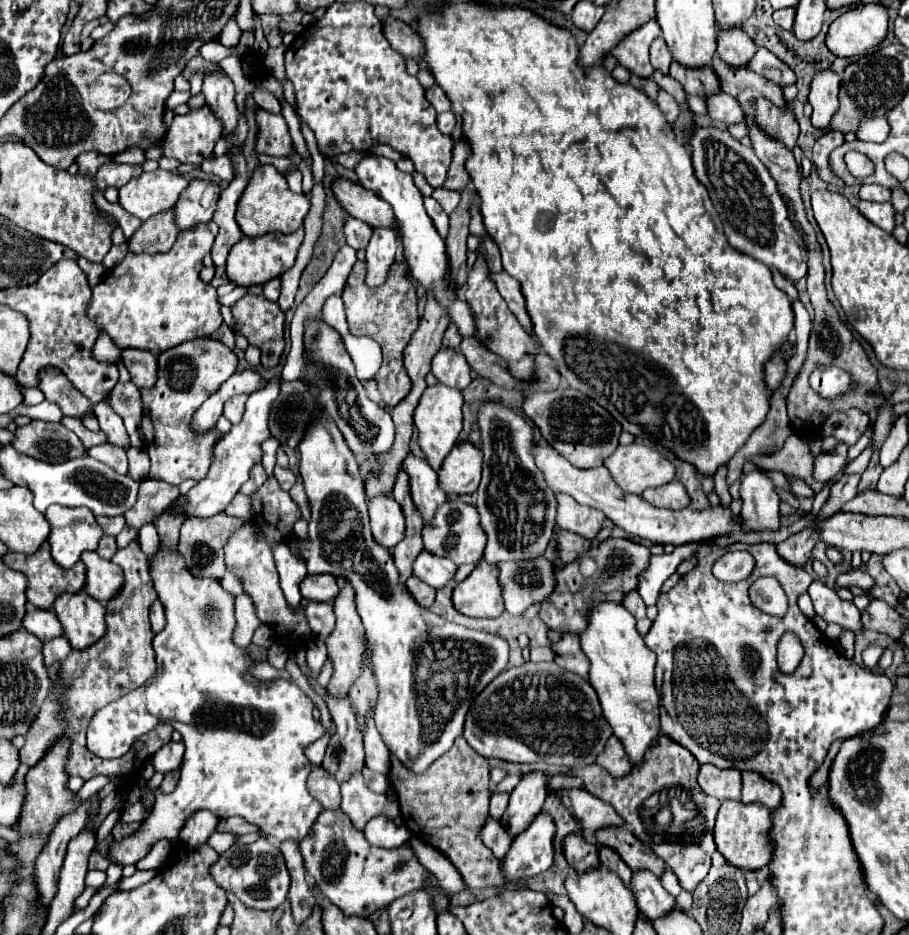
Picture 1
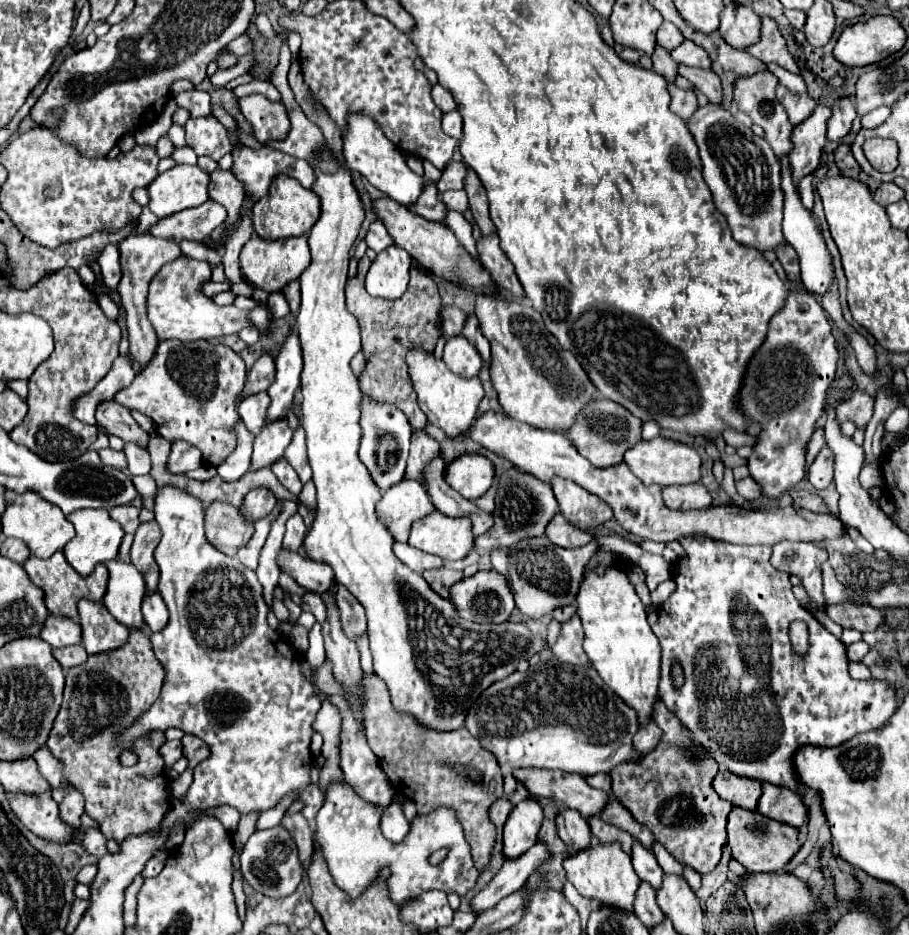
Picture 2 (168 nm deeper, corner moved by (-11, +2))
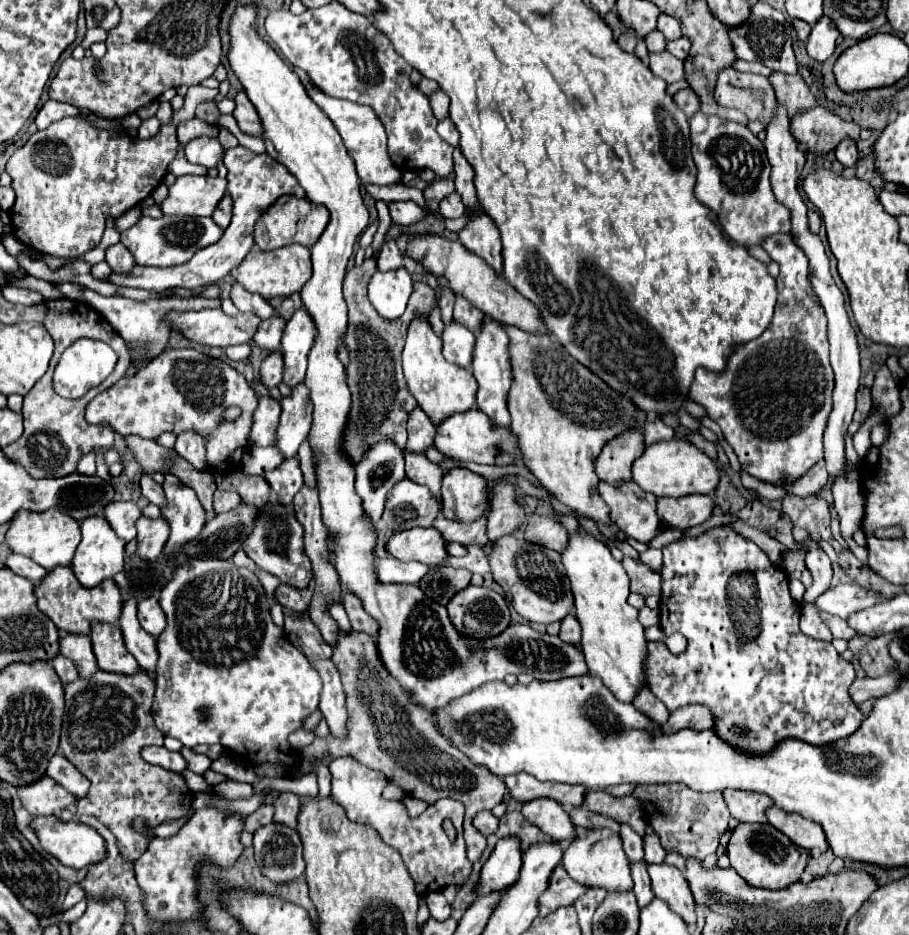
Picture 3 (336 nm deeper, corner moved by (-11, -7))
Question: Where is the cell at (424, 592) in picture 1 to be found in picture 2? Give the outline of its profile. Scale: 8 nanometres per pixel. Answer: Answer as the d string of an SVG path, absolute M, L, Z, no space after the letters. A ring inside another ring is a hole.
M439 568L439 570L427 570L427 572L423 572L423 578L429 582L429 586L441 598L449 600L449 590L451 590L453 584L457 584L463 578L463 572L449 570L449 568Z

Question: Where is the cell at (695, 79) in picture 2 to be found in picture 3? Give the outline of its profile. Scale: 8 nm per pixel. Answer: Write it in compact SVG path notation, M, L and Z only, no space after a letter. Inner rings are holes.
M667 49L661 53L649 53L649 67L657 77L665 77L667 83L685 79L683 75L683 61L671 55Z

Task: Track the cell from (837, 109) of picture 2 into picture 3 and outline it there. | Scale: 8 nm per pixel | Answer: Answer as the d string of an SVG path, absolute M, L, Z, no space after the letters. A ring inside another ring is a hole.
M841 141L839 147L835 149L835 155L839 159L839 163L847 169L855 169L857 161L859 161L859 151L855 145L851 145L851 141Z

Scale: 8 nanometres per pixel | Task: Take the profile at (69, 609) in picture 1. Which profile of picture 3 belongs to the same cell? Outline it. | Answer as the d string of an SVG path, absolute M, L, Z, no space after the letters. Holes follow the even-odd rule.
M107 623L93 625L91 641L93 641L93 653L99 661L99 669L123 675L135 675L139 671L139 665L135 657L127 651L121 629L117 625Z

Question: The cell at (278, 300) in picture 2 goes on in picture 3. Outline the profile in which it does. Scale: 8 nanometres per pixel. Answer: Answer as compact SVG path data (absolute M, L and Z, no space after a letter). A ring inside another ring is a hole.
M271 317L271 321L261 321L257 333L253 335L253 343L263 351L277 351L281 349L281 335L283 335L285 319Z

